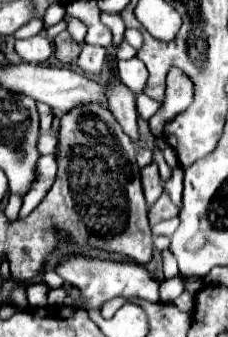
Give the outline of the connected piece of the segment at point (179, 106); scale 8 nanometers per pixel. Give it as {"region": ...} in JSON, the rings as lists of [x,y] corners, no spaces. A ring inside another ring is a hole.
{"region":[[[172,67],[166,79],[166,97],[158,113],[150,117],[150,129],[156,137],[164,133],[164,125],[176,115],[182,113],[190,103],[192,103],[192,93],[194,85],[188,75],[184,75],[180,69]]]}

